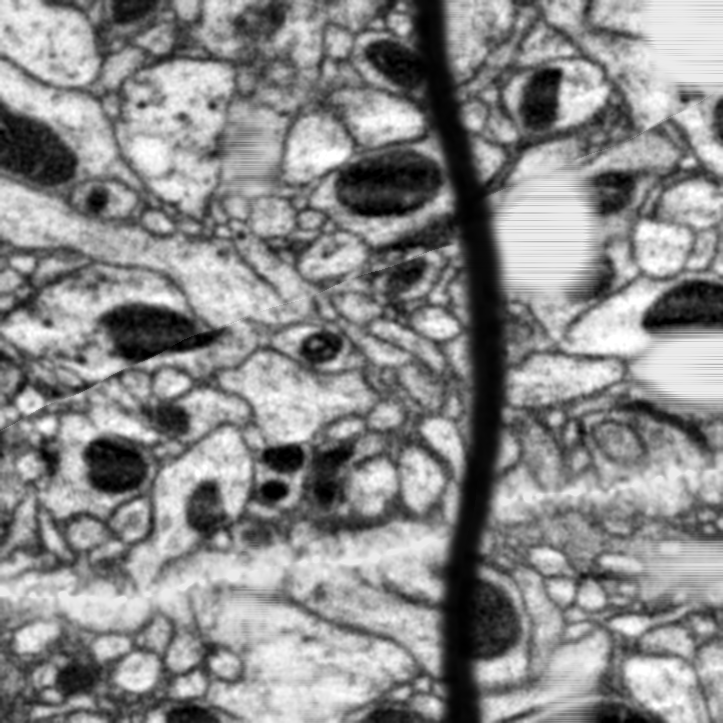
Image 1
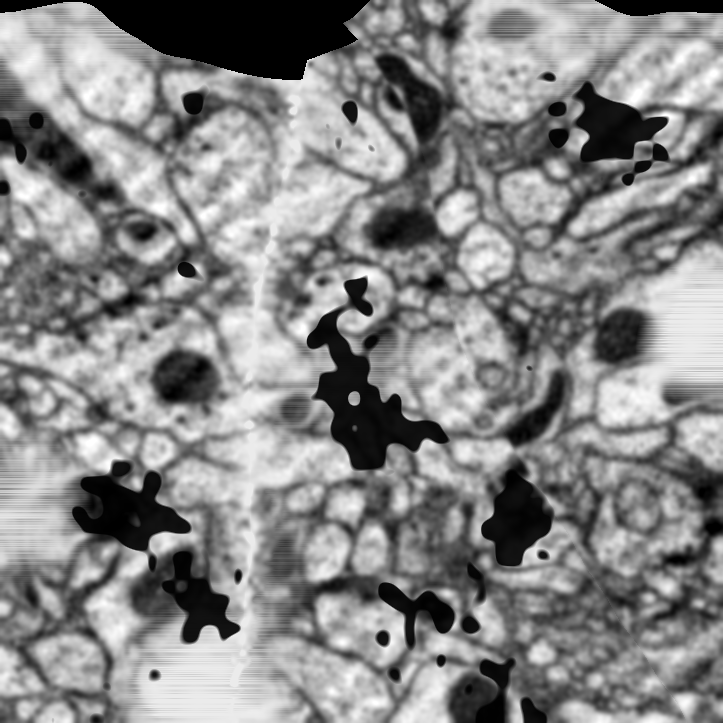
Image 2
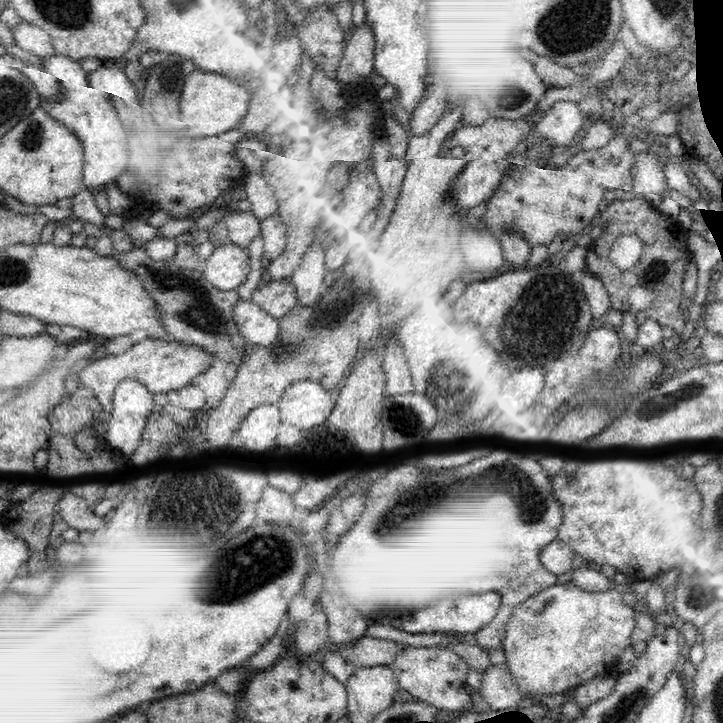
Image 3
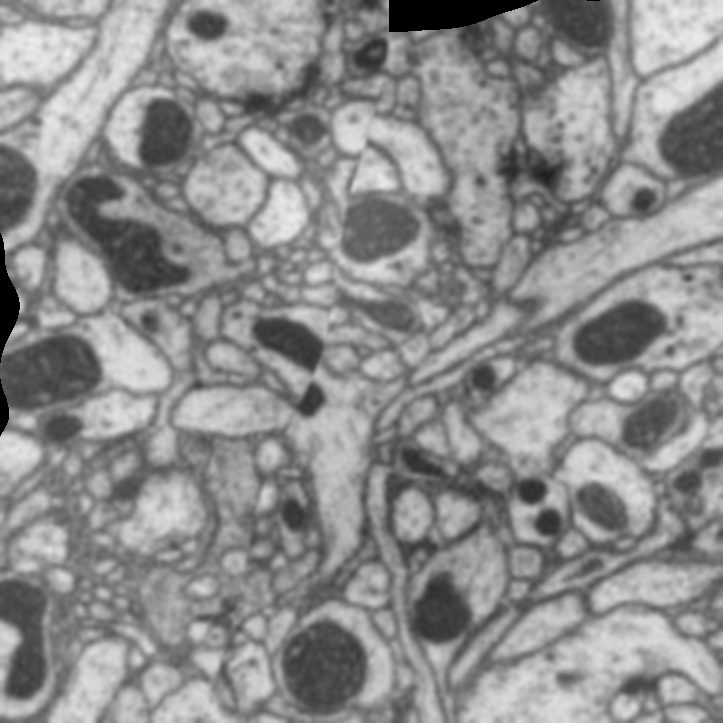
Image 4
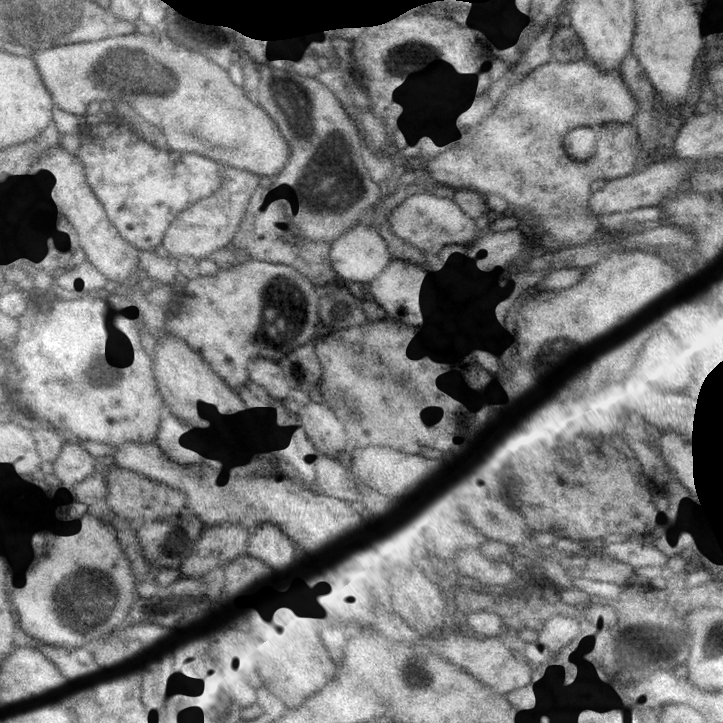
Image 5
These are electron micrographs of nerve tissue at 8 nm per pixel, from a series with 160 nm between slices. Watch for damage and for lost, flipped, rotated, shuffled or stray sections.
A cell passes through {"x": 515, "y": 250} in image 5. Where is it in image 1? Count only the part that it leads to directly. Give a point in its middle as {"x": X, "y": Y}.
{"x": 547, "y": 160}

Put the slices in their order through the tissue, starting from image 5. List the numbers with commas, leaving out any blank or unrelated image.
5, 2, 1, 4, 3

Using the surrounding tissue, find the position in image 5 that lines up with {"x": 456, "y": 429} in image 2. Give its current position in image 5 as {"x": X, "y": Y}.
{"x": 382, "y": 447}

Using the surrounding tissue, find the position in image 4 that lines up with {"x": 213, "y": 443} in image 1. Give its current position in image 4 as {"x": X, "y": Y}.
{"x": 597, "y": 469}

